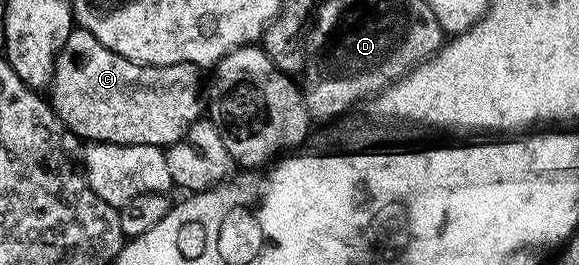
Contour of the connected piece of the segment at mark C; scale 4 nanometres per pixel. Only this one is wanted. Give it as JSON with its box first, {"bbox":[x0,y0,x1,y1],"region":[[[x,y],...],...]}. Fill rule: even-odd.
{"bbox":[47,29,203,149],"region":[[[75,29],[69,34],[67,41],[57,54],[57,60],[53,66],[53,76],[47,88],[47,98],[49,106],[53,108],[53,112],[59,117],[59,121],[63,121],[63,125],[67,125],[67,129],[71,129],[71,133],[75,133],[77,138],[82,141],[88,141],[89,143],[122,143],[123,145],[155,145],[162,149],[168,149],[172,143],[178,143],[180,139],[185,138],[185,132],[189,130],[189,126],[196,119],[202,118],[203,79],[201,83],[201,75],[203,75],[202,68],[196,67],[193,63],[148,67],[142,63],[127,61],[127,57],[119,57],[119,53],[107,49],[107,45],[100,43],[91,32]]]}

